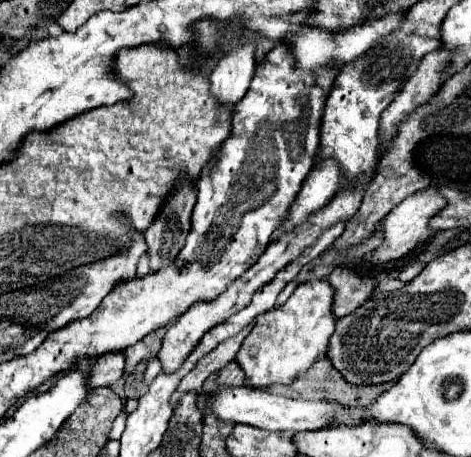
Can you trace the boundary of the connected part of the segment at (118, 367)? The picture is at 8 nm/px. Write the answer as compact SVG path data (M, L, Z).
M124 350L108 352L108 354L100 356L96 370L92 372L92 378L90 378L90 388L108 386L108 384L120 380L122 372L124 372L124 364L126 364L126 352Z

